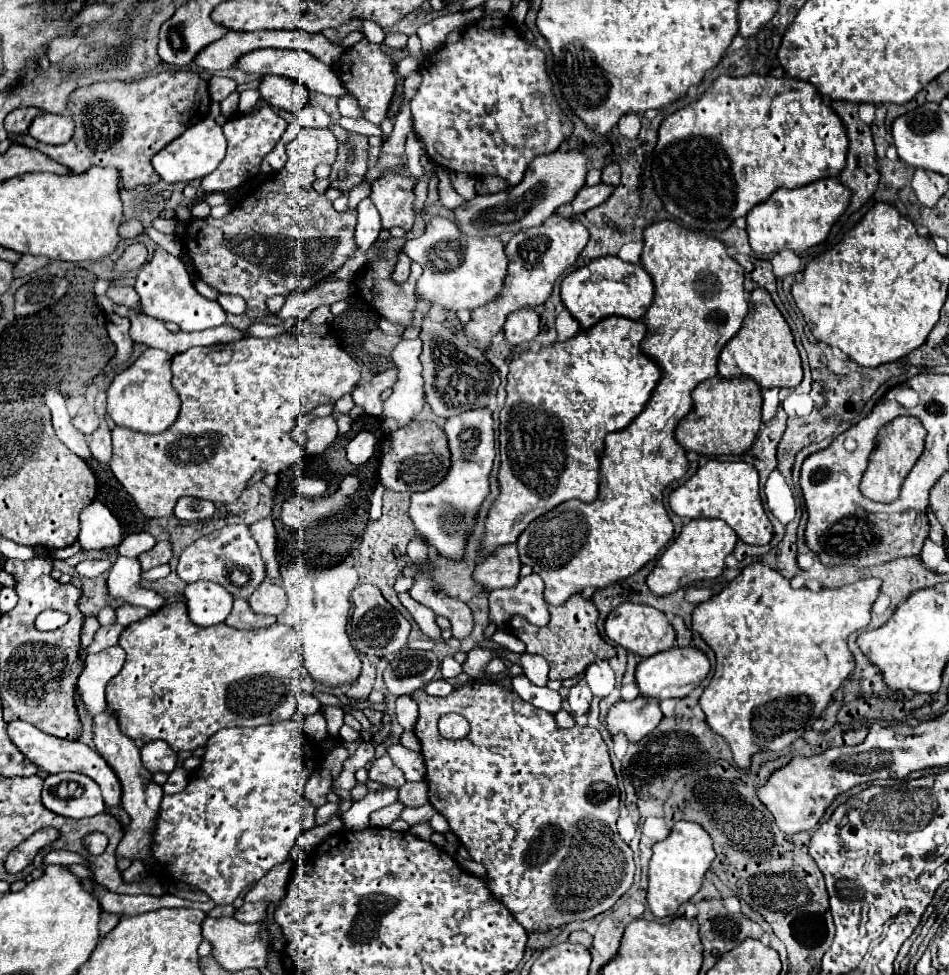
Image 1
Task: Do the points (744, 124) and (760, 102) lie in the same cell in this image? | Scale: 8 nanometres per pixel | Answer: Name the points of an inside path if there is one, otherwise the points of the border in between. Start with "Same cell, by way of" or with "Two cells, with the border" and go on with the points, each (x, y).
Same cell, by way of (746, 119)

